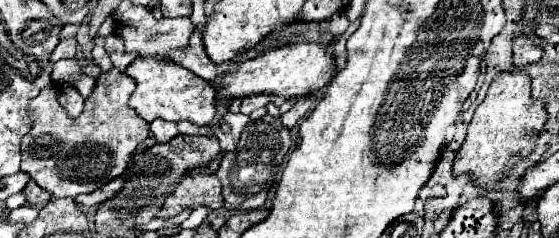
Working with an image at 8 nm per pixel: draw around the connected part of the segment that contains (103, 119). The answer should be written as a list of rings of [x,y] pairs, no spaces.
[[[112,69],[108,73],[102,73],[96,81],[96,87],[92,95],[85,99],[85,108],[80,117],[72,119],[68,117],[66,109],[58,103],[58,83],[50,83],[40,91],[38,97],[34,97],[28,103],[28,115],[32,119],[30,131],[22,137],[22,167],[20,171],[28,173],[32,181],[36,181],[42,189],[50,191],[52,197],[76,197],[80,193],[90,193],[98,187],[102,187],[106,181],[112,181],[120,177],[130,161],[130,157],[136,153],[138,145],[148,137],[150,125],[128,107],[128,97],[132,95],[136,83],[122,71]]]

